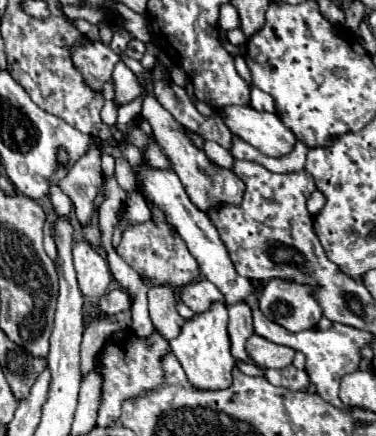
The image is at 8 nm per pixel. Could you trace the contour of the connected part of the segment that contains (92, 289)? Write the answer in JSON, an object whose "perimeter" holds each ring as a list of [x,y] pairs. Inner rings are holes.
{"perimeter":[[[84,239],[74,241],[72,255],[74,255],[74,267],[78,273],[80,291],[86,297],[94,297],[94,299],[102,297],[108,291],[112,279],[106,259],[102,259],[102,255]]]}

